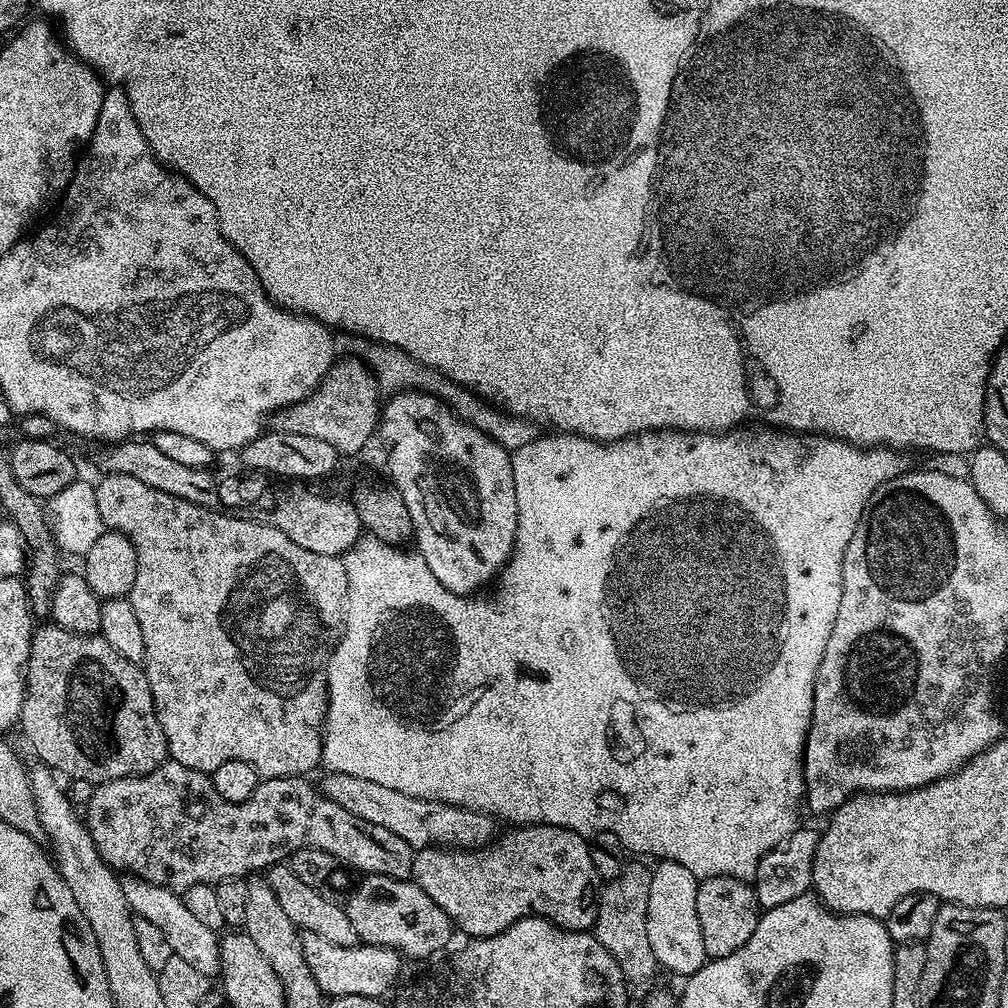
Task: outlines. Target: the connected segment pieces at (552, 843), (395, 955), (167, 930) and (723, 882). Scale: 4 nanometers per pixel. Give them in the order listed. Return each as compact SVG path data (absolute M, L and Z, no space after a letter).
M526 824L523 826L512 826L507 829L509 832L501 831L491 842L483 848L454 848L451 846L433 846L419 849L412 858L411 879L416 881L417 886L426 890L430 898L451 918L453 925L465 932L465 937L479 938L482 936L493 936L502 930L506 930L514 922L518 922L527 916L541 916L546 918L551 924L556 924L560 928L565 928L571 932L586 932L596 927L596 915L598 914L598 902L600 894L598 891L598 877L594 870L594 862L590 859L589 841L585 837L579 836L574 830L565 828L555 828L549 824Z
M300 932L299 940L306 966L310 968L310 974L314 974L314 982L318 982L325 997L358 994L384 998L388 991L391 993L397 987L402 957L395 948L363 942L357 942L354 946L334 946L334 942L326 942L322 934L309 932Z
M131 874L125 875L122 883L126 902L132 907L133 913L146 918L146 922L162 930L166 942L170 942L172 955L190 962L190 966L194 966L194 970L199 970L203 976L212 978L219 973L221 937L217 929L206 926L189 910L181 893L174 892L171 888L151 884Z
M715 876L698 883L698 926L702 926L702 942L706 942L709 957L734 954L738 946L746 946L746 938L754 934L761 914L756 889L749 881Z

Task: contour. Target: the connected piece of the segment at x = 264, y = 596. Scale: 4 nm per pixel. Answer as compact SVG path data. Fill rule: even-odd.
M114 472L99 478L101 480L95 481L94 487L98 514L104 527L130 538L138 558L138 574L134 574L130 599L134 614L138 614L138 626L142 626L142 642L146 642L142 667L150 682L150 694L154 698L162 734L166 734L169 757L182 766L190 766L190 770L205 774L218 770L222 762L250 762L257 774L266 780L287 776L307 777L308 772L316 767L319 769L324 745L324 713L328 710L328 660L336 648L336 641L340 639L344 601L348 598L343 559L314 554L314 550L305 550L303 546L298 546L298 542L290 542L290 538L286 538L286 534L274 526L250 522L219 510L204 508L201 504L174 498L174 494L164 494L162 490L154 490L154 486L146 486L146 482L138 482L138 478L130 478L130 474Z

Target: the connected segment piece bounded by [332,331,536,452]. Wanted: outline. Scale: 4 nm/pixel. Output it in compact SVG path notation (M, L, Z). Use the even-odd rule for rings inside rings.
M337 331L333 335L332 345L336 351L356 357L371 368L381 391L388 394L406 389L428 392L446 403L461 420L474 425L476 429L482 430L492 440L498 441L501 449L505 451L516 451L536 437L535 430L530 429L533 427L526 420L521 417L510 417L507 413L500 412L498 408L481 399L471 389L457 386L455 381L449 381L447 376L434 370L433 367L426 367L421 360L417 360L406 351L398 350L397 347L386 343L370 341L362 335L342 331Z

